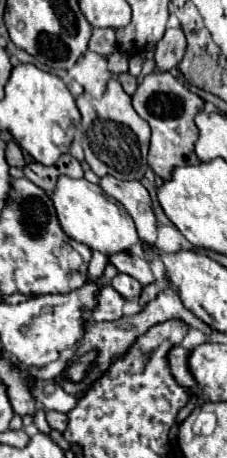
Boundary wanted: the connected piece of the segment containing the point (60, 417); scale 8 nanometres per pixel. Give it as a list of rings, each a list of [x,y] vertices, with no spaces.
[[[47,411],[47,421],[49,421],[51,429],[57,429],[57,431],[61,431],[61,433],[67,429],[67,415],[65,415],[65,413]]]

